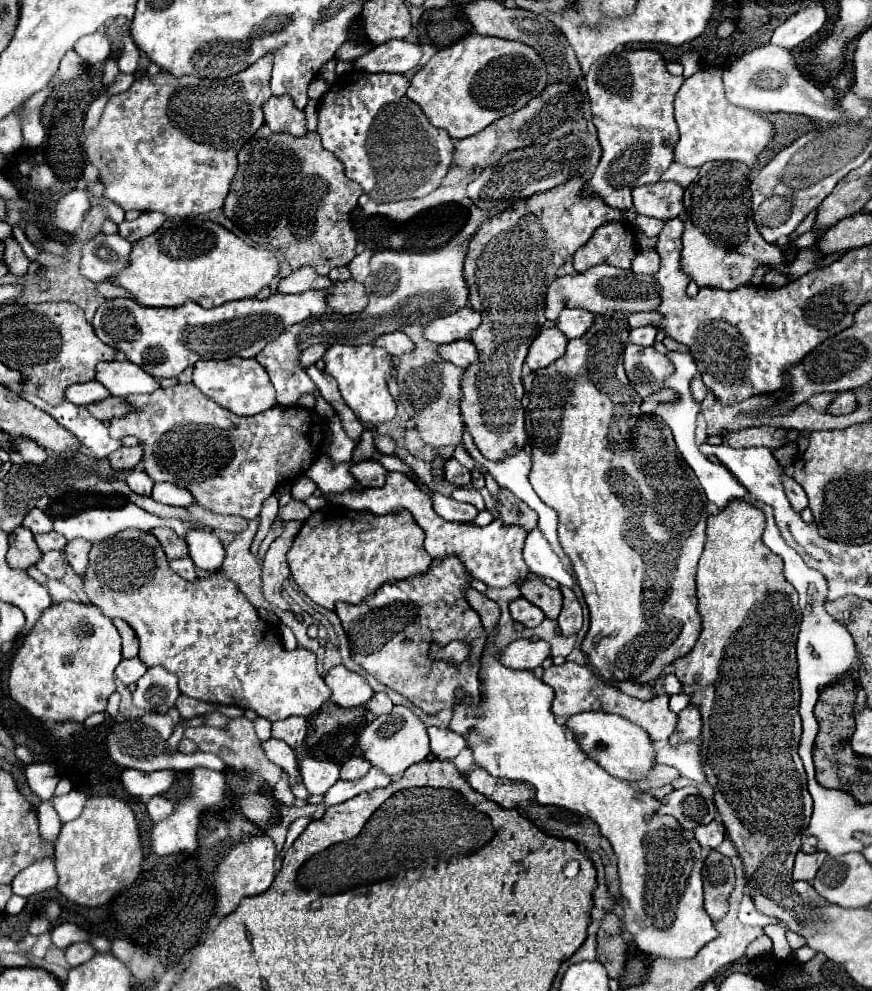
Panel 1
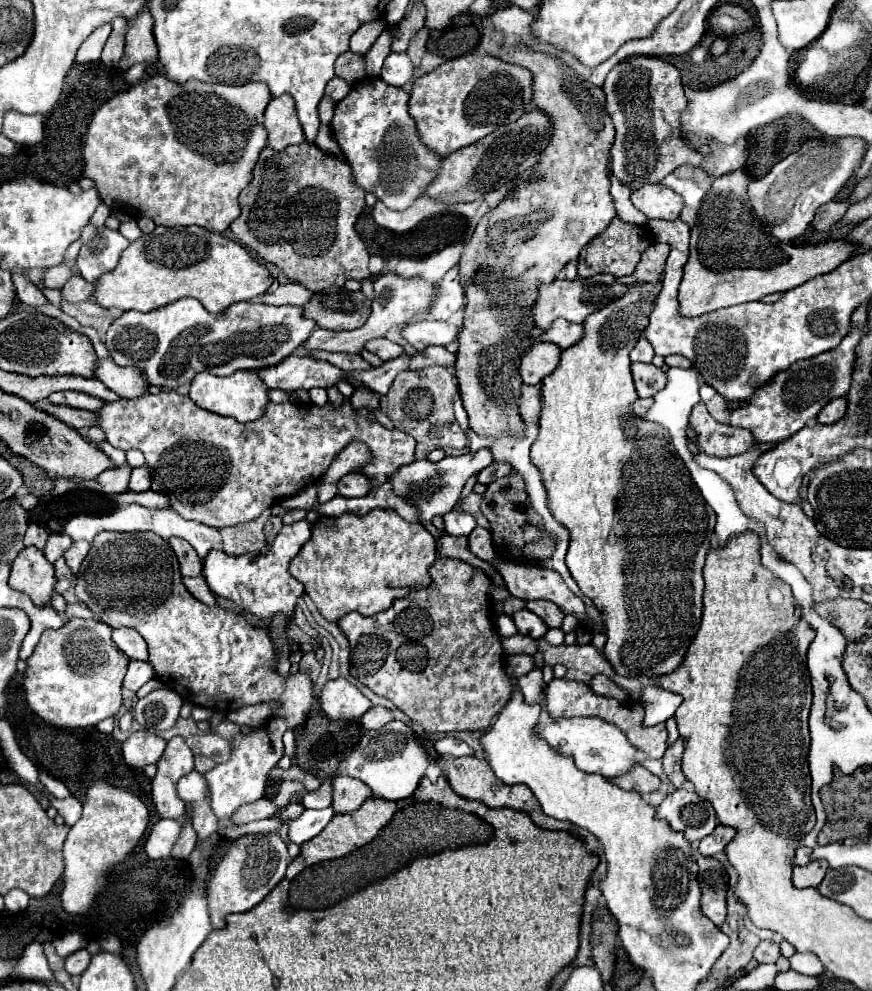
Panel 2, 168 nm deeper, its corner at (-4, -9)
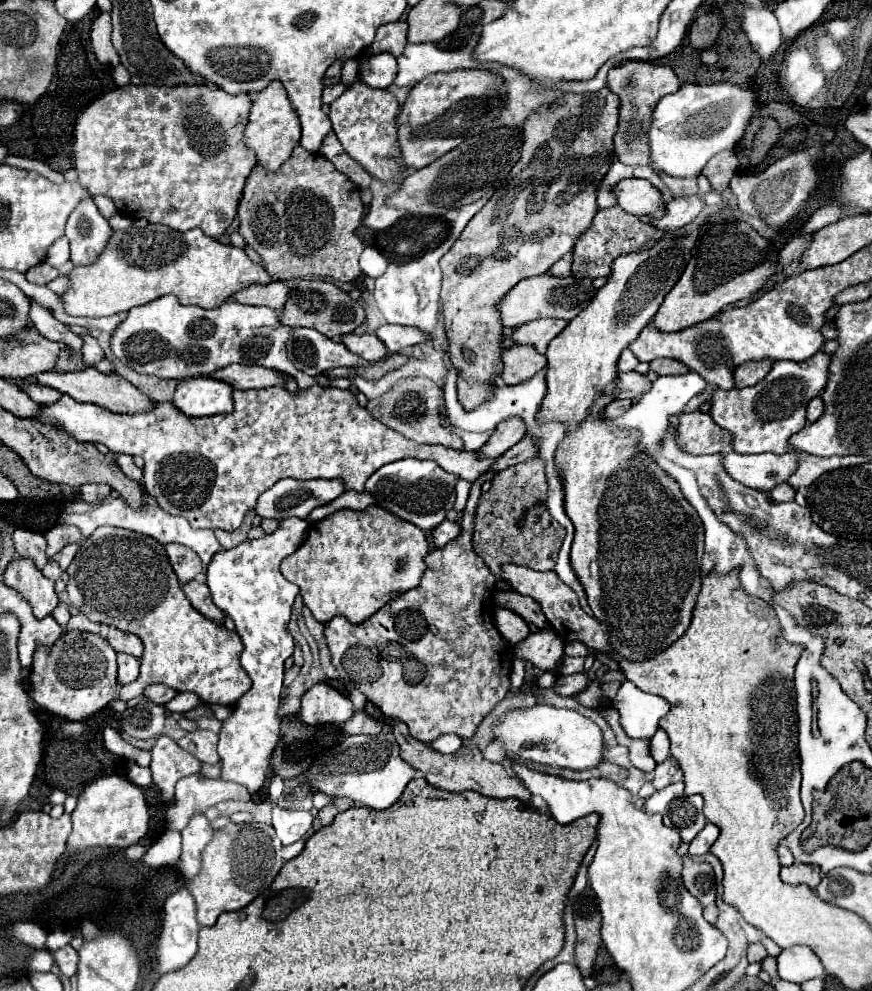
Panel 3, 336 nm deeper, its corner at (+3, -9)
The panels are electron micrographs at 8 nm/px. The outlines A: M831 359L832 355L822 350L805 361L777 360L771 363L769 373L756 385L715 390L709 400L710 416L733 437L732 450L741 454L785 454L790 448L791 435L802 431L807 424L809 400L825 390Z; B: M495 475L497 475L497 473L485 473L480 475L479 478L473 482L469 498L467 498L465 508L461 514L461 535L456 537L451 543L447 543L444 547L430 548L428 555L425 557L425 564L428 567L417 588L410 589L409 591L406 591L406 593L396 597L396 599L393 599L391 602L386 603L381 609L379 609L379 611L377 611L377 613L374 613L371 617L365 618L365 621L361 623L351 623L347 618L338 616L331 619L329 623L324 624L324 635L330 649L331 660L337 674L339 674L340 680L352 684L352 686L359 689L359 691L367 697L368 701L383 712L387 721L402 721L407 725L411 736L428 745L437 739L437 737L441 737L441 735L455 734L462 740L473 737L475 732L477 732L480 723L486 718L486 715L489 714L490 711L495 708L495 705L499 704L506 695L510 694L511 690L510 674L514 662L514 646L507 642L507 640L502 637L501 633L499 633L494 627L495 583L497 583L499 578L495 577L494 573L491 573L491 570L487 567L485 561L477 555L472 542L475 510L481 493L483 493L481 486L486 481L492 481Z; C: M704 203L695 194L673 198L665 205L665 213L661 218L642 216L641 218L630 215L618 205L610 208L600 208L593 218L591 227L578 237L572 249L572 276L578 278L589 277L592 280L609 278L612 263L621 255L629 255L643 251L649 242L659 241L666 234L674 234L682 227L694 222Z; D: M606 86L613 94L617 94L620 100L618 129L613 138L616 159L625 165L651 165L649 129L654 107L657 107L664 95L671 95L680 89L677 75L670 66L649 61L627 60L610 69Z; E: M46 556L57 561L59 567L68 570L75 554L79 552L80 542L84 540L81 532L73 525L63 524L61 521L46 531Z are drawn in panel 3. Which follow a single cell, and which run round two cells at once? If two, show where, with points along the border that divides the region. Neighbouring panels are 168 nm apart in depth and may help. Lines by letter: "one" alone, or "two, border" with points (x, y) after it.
A: one
B: one
C: two, border (640, 218), (641, 221), (651, 223), (666, 233)
D: one
E: two, border (79, 544), (71, 542), (63, 546), (51, 557)

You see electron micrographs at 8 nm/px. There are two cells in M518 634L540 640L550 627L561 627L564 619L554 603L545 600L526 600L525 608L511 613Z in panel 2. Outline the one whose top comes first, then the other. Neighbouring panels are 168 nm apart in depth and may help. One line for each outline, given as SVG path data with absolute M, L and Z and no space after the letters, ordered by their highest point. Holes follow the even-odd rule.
M526 600L525 609L532 611L532 614L538 615L544 623L550 627L561 627L564 619L560 609L554 603L545 600Z
M519 609L519 611L512 612L511 616L516 629L518 629L518 634L522 636L540 640L545 637L544 635L549 629L538 615L532 614L532 611L528 611L528 609Z

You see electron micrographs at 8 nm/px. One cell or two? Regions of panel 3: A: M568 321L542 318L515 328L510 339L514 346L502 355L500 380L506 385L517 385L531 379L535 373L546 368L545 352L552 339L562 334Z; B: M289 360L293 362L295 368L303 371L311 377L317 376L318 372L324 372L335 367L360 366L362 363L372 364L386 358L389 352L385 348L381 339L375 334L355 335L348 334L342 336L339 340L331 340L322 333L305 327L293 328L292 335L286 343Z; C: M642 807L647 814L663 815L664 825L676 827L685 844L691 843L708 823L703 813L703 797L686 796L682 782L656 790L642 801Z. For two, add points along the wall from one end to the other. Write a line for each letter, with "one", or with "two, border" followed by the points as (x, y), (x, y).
A: two, border (514, 344), (533, 345), (543, 354)
B: two, border (337, 340), (341, 341), (363, 362)
C: one

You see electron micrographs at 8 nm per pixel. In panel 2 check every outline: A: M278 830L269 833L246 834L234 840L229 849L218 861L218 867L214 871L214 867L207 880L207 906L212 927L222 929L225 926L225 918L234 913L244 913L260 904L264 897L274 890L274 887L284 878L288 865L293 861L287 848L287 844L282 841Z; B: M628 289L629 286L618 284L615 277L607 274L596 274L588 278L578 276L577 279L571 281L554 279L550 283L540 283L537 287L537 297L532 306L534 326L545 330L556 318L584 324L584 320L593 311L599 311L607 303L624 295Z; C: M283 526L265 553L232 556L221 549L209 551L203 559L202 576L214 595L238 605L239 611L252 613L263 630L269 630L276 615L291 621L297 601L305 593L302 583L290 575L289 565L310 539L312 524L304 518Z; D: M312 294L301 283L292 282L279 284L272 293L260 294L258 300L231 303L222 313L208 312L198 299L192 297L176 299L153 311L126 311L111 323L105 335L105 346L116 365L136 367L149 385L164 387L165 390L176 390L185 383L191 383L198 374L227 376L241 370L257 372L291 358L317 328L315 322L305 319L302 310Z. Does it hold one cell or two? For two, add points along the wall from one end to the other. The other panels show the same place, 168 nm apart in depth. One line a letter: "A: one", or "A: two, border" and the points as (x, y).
A: one
B: one
C: one
D: two, border (256, 301), (265, 304), (301, 307)

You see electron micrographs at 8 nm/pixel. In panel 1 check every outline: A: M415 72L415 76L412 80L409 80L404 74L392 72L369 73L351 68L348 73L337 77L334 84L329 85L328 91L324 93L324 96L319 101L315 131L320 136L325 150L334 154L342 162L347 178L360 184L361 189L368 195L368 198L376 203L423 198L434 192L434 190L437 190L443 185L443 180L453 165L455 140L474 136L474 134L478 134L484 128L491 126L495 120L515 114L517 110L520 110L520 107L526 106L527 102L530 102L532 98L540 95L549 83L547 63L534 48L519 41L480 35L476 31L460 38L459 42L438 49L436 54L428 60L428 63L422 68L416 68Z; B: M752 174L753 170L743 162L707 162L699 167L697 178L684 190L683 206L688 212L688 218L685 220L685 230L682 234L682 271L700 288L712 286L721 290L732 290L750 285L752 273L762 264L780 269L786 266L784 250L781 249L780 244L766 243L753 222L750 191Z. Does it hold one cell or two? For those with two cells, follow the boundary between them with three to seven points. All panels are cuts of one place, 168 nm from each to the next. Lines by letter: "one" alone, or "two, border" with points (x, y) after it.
A: two, border (411, 80), (405, 95), (419, 106), (434, 125), (442, 128), (455, 139)
B: one

